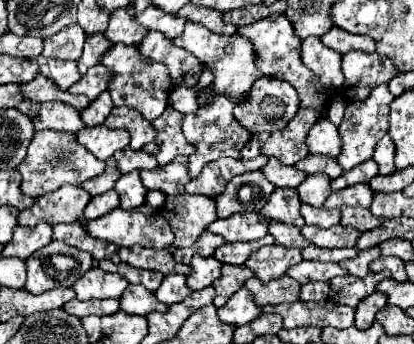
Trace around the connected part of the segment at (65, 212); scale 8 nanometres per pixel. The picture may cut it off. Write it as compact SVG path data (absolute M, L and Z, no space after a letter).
M64 185L56 193L38 197L38 201L30 209L20 211L18 223L26 227L36 227L38 223L48 223L48 225L72 223L82 217L88 201L90 195L82 187Z

